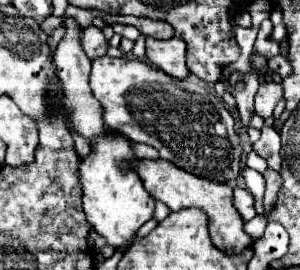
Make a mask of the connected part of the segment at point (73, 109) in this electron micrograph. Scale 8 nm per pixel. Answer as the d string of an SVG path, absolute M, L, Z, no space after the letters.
M64 17L62 25L66 29L62 41L58 43L54 51L54 63L58 67L58 77L62 81L62 89L66 95L66 105L70 109L70 123L72 129L84 135L86 139L94 139L104 131L104 121L102 121L102 107L100 103L92 97L92 91L88 87L88 77L90 77L90 59L82 49L82 27L74 17Z

